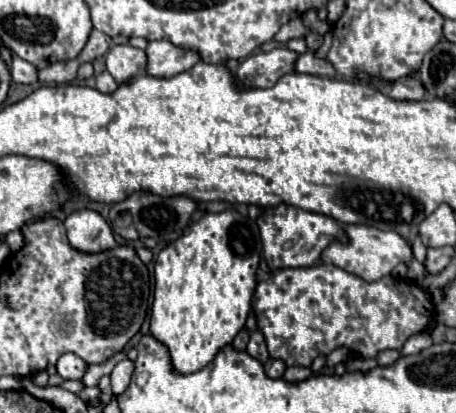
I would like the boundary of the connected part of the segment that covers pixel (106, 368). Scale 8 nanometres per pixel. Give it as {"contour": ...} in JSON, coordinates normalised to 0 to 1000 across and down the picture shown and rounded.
{"contour":[[[272,847],[254,855],[246,867],[232,877],[215,884],[193,884],[193,891],[180,915],[180,927],[189,937],[213,935],[215,923],[230,908],[241,908],[250,886],[276,867],[276,852]]]}

